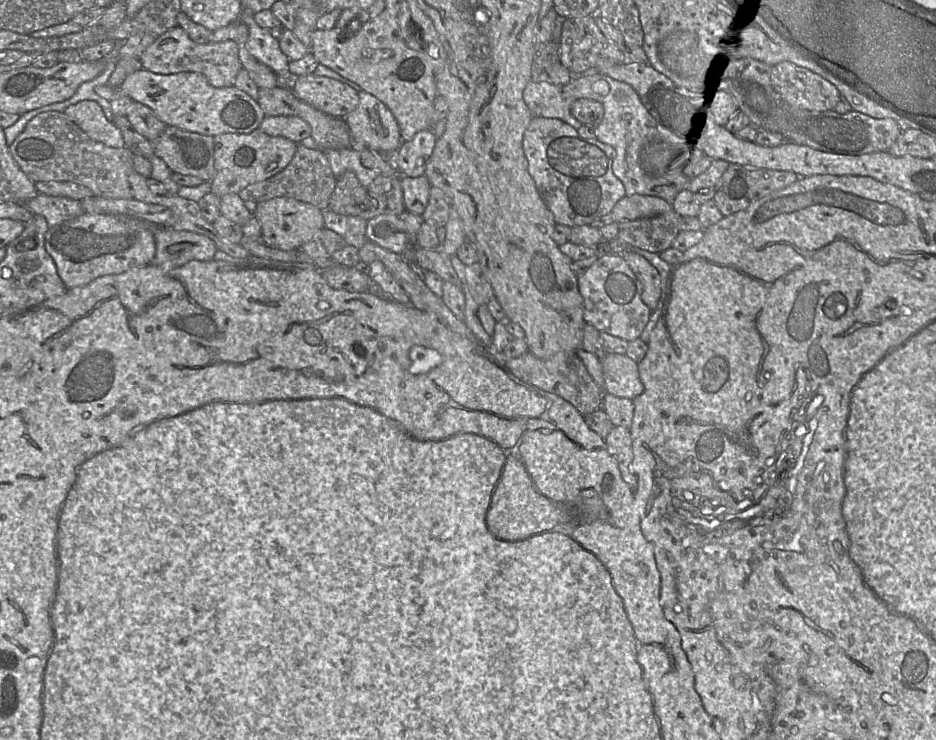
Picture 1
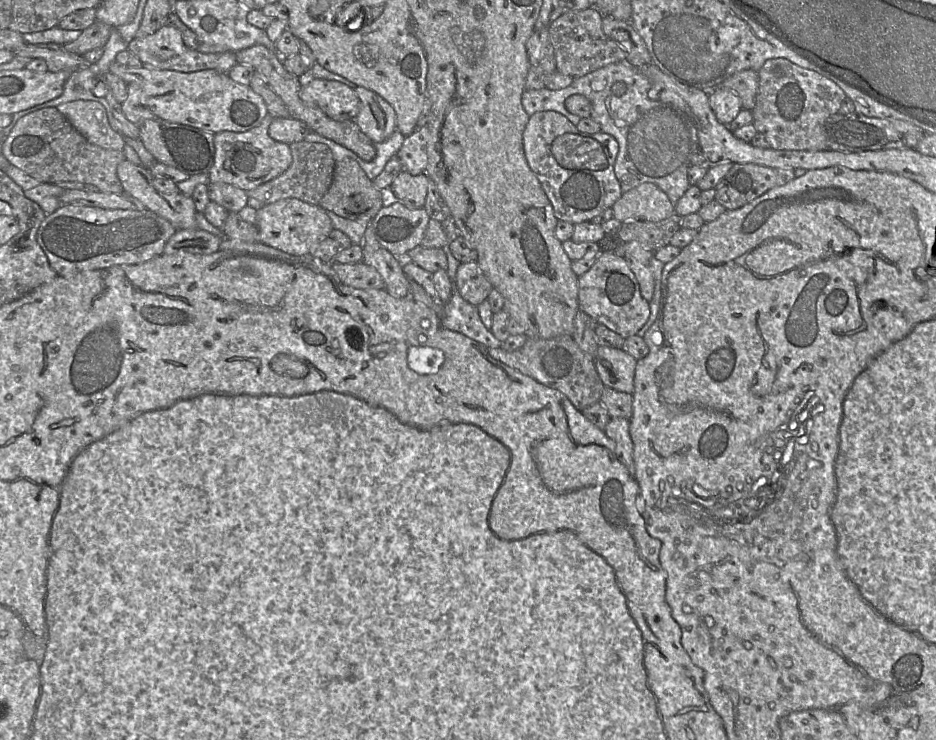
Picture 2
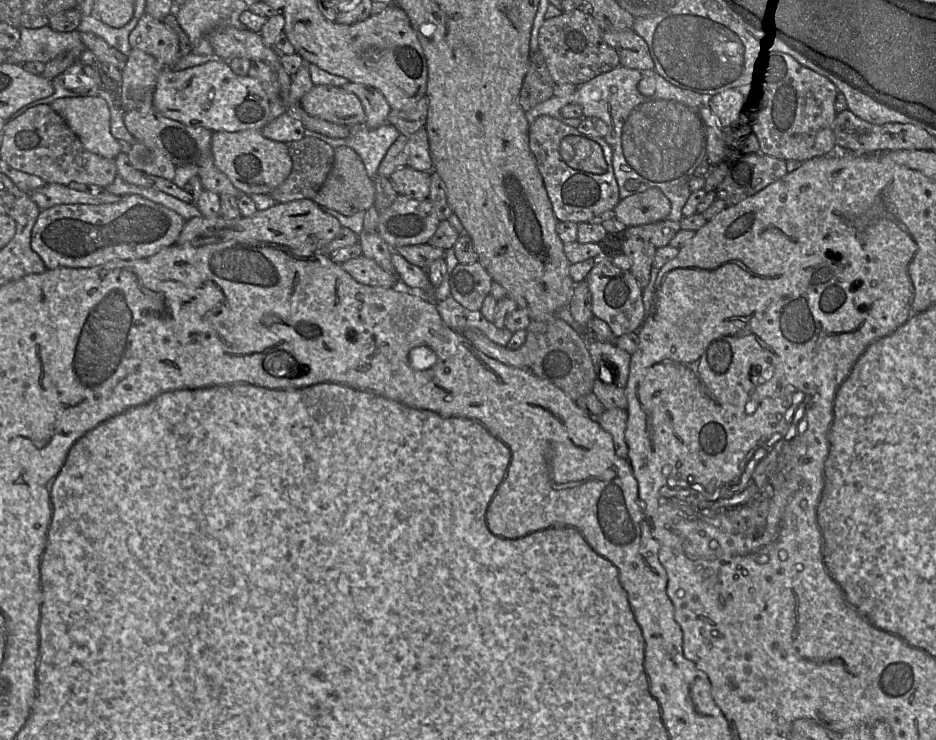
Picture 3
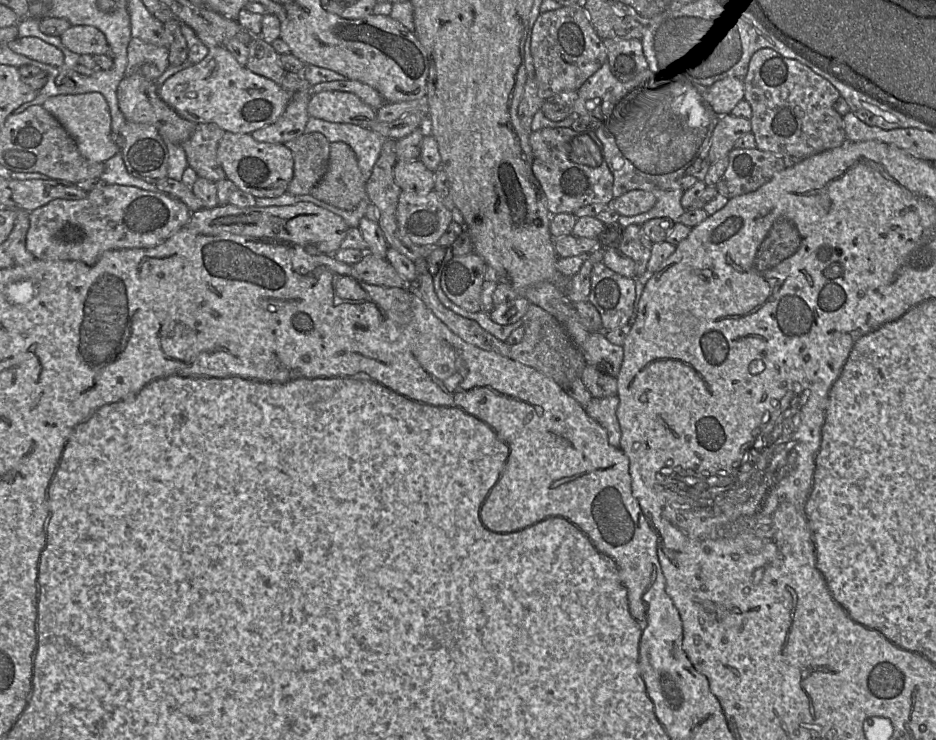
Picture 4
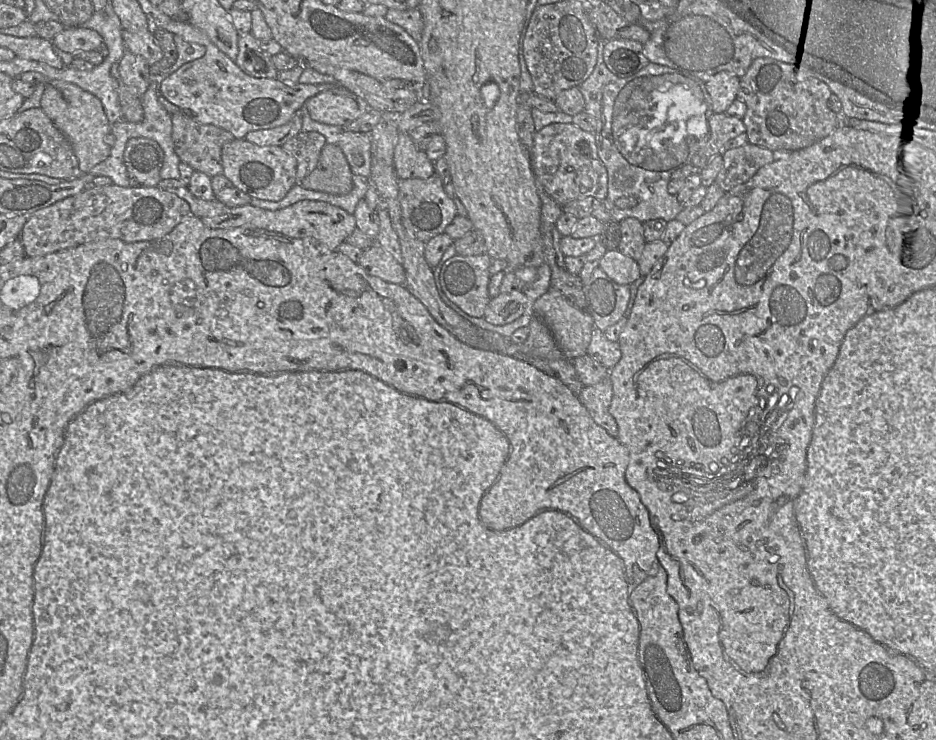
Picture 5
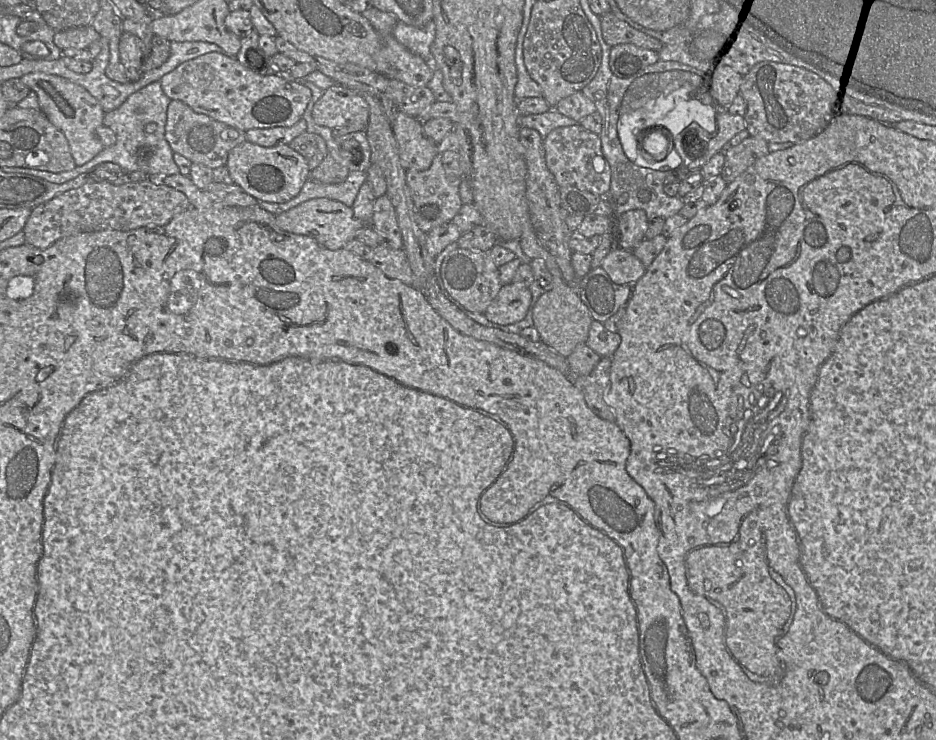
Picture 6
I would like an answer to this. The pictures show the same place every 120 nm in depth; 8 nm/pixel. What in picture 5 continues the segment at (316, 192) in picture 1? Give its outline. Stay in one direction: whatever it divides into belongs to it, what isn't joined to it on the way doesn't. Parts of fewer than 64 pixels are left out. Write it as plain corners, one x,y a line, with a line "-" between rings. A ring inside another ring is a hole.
300,131
282,147
297,161
296,183
300,183
317,166
326,138
316,131

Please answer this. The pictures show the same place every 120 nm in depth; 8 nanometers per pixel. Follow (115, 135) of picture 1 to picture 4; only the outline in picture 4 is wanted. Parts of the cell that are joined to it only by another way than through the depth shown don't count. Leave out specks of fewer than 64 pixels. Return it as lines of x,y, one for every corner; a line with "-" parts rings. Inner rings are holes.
99,92
49,97
42,104
74,138
81,155
91,162
105,162
121,149
110,139
111,116
104,96

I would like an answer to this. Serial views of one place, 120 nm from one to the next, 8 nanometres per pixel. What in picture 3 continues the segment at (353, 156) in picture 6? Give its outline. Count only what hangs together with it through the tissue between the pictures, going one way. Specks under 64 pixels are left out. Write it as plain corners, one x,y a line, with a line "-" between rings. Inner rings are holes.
385,123
382,126
371,129
366,126
349,126
350,127
350,134
346,138
330,138
325,135
322,135
317,132
305,130
305,136
313,136
316,137
332,148
336,149
337,147
346,146
352,148
361,158
368,176
370,179
374,179
378,176
378,169
383,161
386,153
388,152
389,148
394,144
394,142
399,138
400,132
398,129
390,123

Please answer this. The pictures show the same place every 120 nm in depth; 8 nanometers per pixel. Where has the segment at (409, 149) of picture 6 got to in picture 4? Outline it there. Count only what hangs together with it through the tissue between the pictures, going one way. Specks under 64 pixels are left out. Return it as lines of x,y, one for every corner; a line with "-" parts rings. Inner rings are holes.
420,159
398,160
394,166
394,179
402,191
426,195
434,190
435,176

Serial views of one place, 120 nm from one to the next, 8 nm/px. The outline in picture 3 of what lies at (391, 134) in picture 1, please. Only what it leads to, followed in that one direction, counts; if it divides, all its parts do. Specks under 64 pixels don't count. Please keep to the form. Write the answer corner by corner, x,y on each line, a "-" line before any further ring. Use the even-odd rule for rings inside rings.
353,82
343,85
341,88
359,98
366,115
366,127
375,129
388,123
387,118
392,109
377,89

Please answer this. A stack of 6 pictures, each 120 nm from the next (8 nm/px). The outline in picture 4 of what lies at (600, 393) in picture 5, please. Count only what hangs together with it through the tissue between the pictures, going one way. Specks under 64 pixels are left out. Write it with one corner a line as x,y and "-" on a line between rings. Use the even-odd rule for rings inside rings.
618,395
605,398
592,397
589,404
584,407
586,413
607,431
609,443
618,448
622,435
616,415
619,401

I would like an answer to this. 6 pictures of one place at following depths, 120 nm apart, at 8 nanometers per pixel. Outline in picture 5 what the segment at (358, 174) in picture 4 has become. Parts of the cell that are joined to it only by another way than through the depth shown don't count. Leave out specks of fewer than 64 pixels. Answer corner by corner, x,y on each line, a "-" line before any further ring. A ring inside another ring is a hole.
326,143
316,168
300,183
308,190
341,196
353,189
353,176
342,149

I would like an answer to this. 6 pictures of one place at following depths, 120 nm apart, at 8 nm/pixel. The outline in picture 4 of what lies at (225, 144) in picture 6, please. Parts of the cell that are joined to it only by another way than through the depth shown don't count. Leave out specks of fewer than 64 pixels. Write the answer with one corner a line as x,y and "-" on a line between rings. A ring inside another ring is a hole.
214,123
196,124
192,135
181,144
188,166
213,183
226,179
217,158
217,148
225,131

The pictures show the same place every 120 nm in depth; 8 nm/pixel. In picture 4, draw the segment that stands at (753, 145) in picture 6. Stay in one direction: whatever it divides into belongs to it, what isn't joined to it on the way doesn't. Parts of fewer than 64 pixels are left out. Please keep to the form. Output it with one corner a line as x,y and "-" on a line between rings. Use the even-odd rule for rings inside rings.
733,148
728,166
716,184
718,194
728,199
753,192
786,168
782,157
756,148

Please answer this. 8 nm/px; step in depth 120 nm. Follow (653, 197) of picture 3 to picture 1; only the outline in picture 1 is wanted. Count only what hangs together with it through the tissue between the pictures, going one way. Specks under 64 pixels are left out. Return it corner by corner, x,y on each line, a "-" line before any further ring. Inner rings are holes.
625,195
613,207
612,215
617,223
653,217
672,209
671,203
653,195

